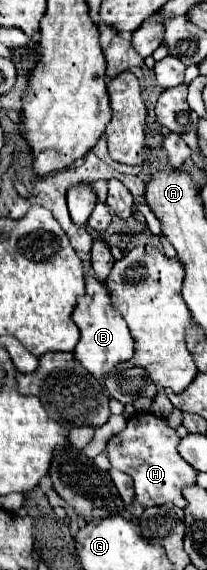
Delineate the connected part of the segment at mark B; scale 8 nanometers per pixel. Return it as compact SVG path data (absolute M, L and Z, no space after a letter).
M86 274L84 278L86 282L86 292L84 296L80 296L80 300L76 302L76 308L72 312L72 320L76 322L76 326L80 328L80 342L76 346L76 360L100 382L104 384L104 374L114 370L116 364L132 358L132 336L130 330L124 322L124 318L114 310L112 306L112 298L106 290L106 286L92 274Z

